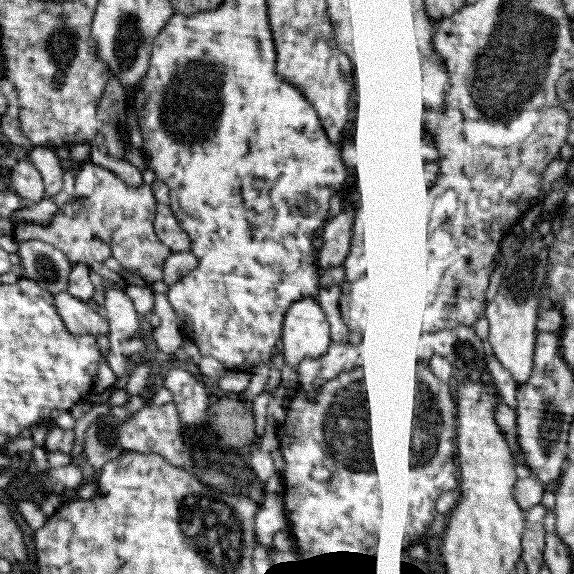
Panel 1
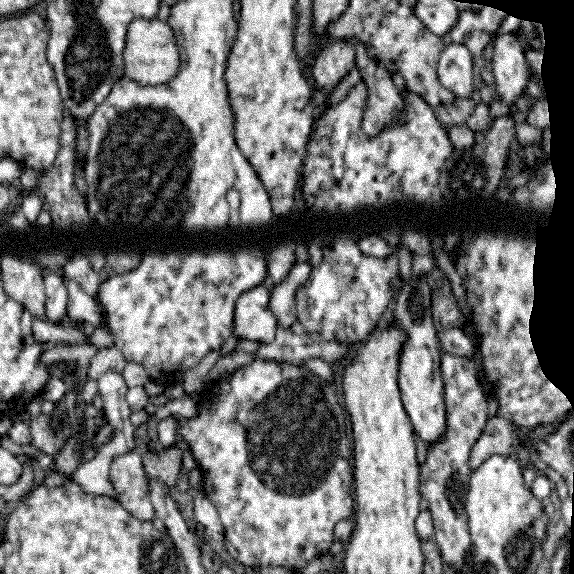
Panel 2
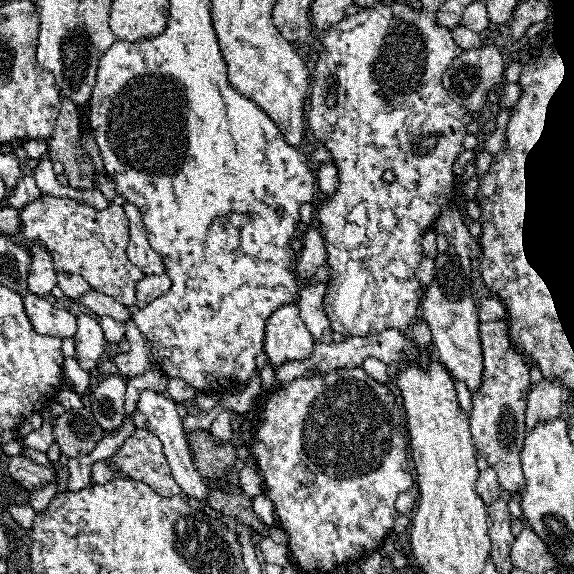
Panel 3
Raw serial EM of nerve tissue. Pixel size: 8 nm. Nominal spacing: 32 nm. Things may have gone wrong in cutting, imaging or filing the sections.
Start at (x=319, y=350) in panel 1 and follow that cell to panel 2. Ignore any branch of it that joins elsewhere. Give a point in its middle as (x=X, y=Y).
(x=253, y=318)

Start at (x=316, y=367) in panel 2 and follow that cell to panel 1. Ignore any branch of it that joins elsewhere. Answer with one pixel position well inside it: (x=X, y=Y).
(x=442, y=367)

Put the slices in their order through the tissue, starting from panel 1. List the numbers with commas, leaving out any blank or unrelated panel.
1, 3, 2

